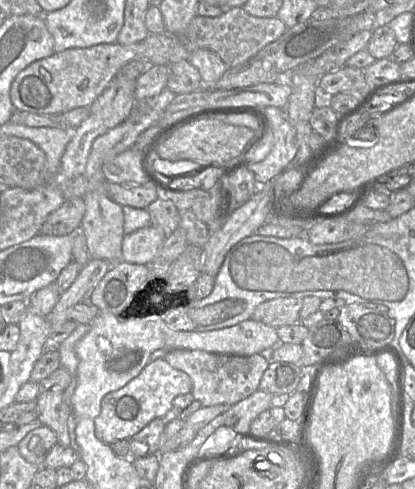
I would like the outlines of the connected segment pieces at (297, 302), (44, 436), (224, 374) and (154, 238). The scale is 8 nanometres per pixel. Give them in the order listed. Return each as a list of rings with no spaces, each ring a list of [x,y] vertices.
[[[282,297],[261,303],[255,309],[252,319],[273,328],[292,325],[300,321],[302,298]]]
[[[40,426],[29,432],[17,447],[27,462],[42,466],[46,455],[56,443],[56,433],[47,426]]]
[[[171,350],[165,353],[164,359],[173,368],[185,372],[191,378],[191,393],[202,406],[233,405],[247,398],[259,389],[262,375],[269,365],[269,360],[261,353],[240,356],[203,350]]]
[[[153,225],[126,234],[122,241],[122,260],[132,264],[149,264],[165,239],[164,233]]]

